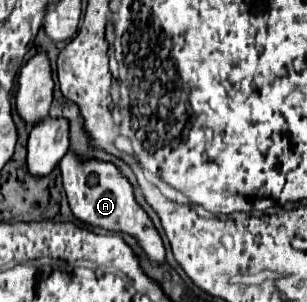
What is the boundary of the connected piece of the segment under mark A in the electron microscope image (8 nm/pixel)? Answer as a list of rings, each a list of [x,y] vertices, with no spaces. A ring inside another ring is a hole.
[[[68,152],[62,158],[60,172],[62,172],[64,190],[66,190],[70,210],[78,220],[82,220],[84,224],[94,226],[94,228],[104,228],[104,230],[110,230],[110,232],[130,234],[138,240],[138,246],[144,250],[144,254],[148,256],[150,262],[154,262],[154,264],[164,262],[164,244],[162,244],[160,234],[152,226],[148,214],[136,204],[134,194],[132,194],[132,184],[120,174],[120,170],[114,164],[98,162],[98,160],[82,162],[72,152]],[[90,176],[98,178],[96,186],[88,184]]]

